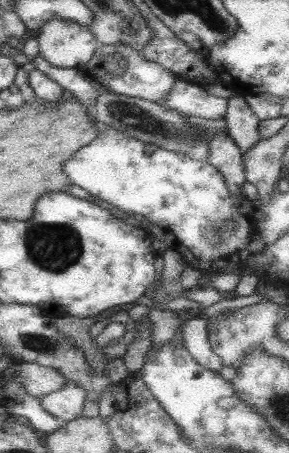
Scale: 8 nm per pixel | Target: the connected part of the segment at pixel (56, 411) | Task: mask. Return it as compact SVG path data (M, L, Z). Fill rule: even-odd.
M65 378L60 390L51 392L39 400L45 412L66 422L81 417L81 409L86 398L85 392L77 387L75 382Z

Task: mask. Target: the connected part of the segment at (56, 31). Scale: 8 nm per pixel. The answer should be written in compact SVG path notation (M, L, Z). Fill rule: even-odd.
M59 16L49 17L38 30L38 54L57 68L73 69L85 64L98 46L87 26Z

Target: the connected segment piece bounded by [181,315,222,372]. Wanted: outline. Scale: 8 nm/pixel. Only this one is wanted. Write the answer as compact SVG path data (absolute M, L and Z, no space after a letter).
M193 316L181 326L181 346L192 357L192 360L201 368L218 372L221 368L220 359L211 351L210 332L206 328L207 322L201 316Z

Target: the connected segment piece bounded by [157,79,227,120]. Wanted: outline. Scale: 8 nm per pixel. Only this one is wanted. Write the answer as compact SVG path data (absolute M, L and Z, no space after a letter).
M175 80L169 92L157 102L180 115L201 116L207 120L223 118L227 98L208 94L203 88L183 80Z

